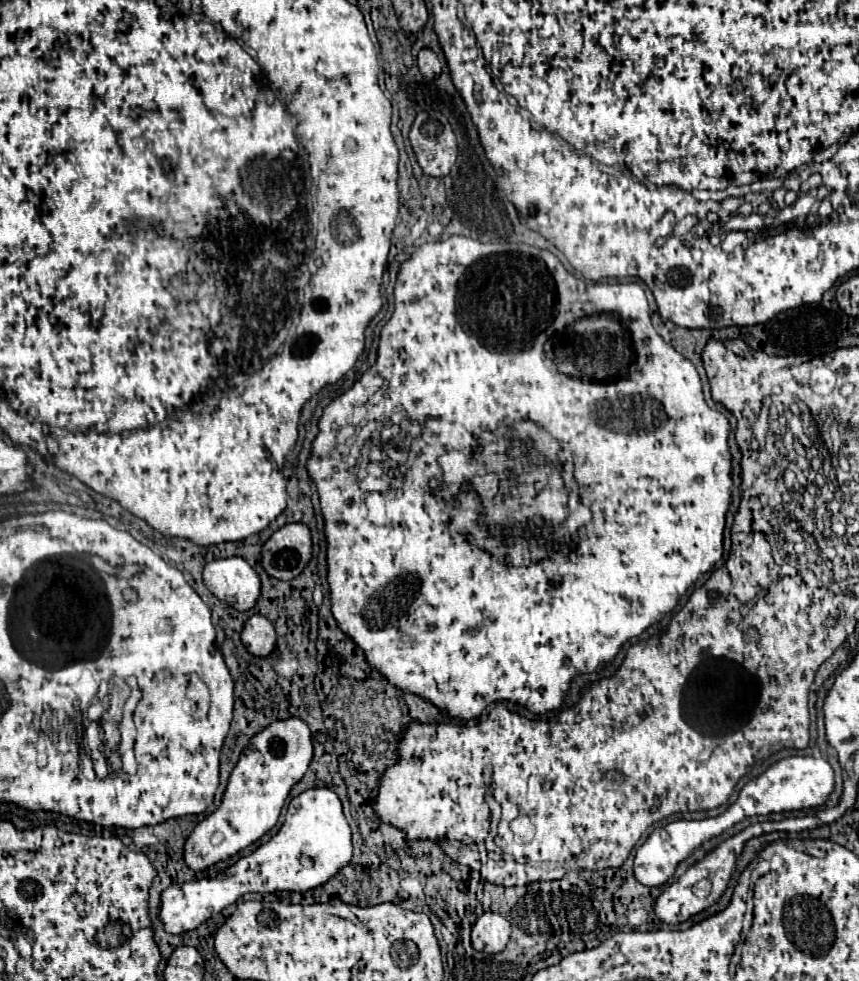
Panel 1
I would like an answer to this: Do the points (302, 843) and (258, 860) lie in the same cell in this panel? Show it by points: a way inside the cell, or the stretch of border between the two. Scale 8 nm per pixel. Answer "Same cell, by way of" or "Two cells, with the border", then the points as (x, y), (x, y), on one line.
Same cell, by way of (280, 848)

